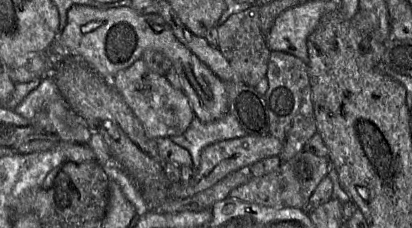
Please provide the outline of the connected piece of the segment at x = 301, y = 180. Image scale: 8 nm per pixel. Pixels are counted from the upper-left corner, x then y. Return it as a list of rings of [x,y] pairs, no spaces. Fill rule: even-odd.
[[[303,150],[293,158],[281,162],[274,171],[259,177],[251,176],[246,183],[233,189],[229,197],[265,207],[303,209],[317,185],[328,174],[330,167],[328,158]]]

